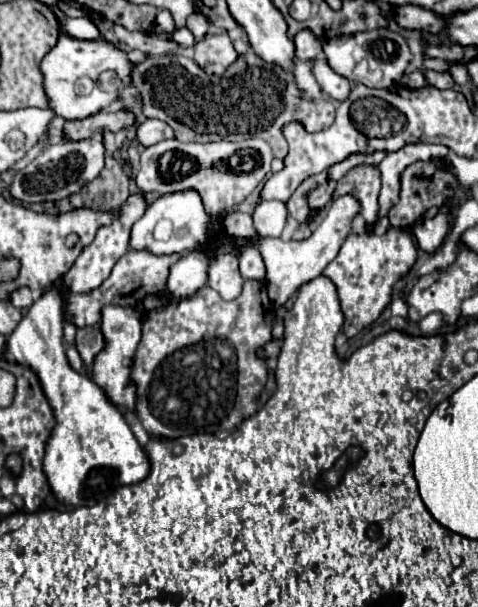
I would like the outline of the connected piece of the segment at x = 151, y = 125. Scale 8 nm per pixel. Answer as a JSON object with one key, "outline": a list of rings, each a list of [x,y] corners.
{"outline":[[[146,119],[142,125],[138,125],[138,141],[144,147],[156,145],[156,143],[160,143],[164,139],[172,139],[172,137],[174,137],[174,129],[160,119]]]}

